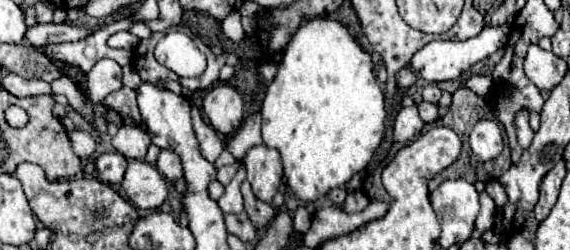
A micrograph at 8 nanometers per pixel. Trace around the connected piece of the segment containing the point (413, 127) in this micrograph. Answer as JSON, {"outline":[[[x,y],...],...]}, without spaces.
{"outline":[[[414,103],[412,107],[400,109],[394,121],[394,141],[398,143],[408,143],[412,141],[424,127],[424,121],[418,115],[418,105]]]}

